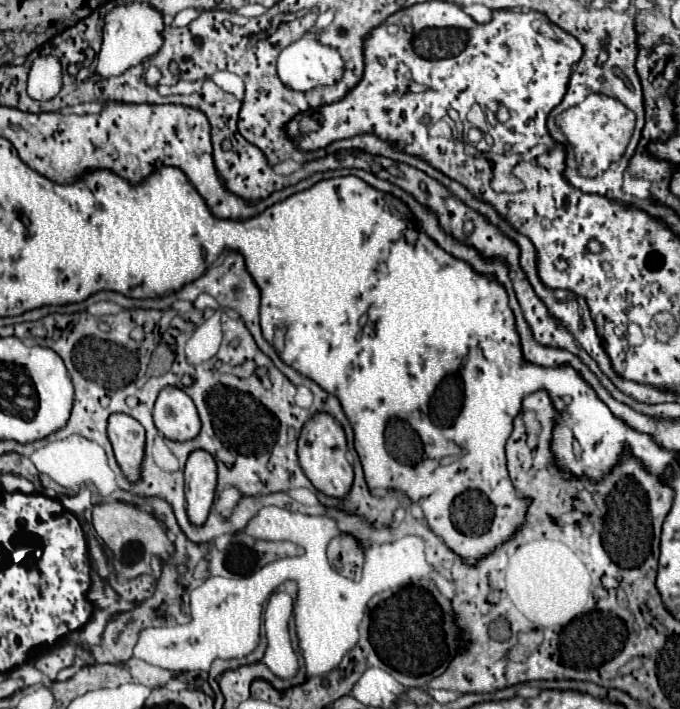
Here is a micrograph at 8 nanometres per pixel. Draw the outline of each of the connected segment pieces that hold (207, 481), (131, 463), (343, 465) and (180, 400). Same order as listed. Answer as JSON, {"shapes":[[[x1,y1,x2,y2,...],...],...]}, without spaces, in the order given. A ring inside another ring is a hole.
{"shapes":[[[196,449,190,453,186,467,186,503,188,517,194,525,202,525,214,503,216,489,216,459,208,451]],[[114,413,108,419,108,439,128,481,138,481,144,457,144,427,130,415]],[[320,411,306,421,298,439,298,459,306,477,312,481,312,485,318,491,330,497,344,497,350,491,354,473,352,473,352,465,346,459,346,451,348,451,346,433,330,413]],[[164,387,154,405,154,425,172,441,188,441,196,437,200,419,194,401,178,387]]]}

